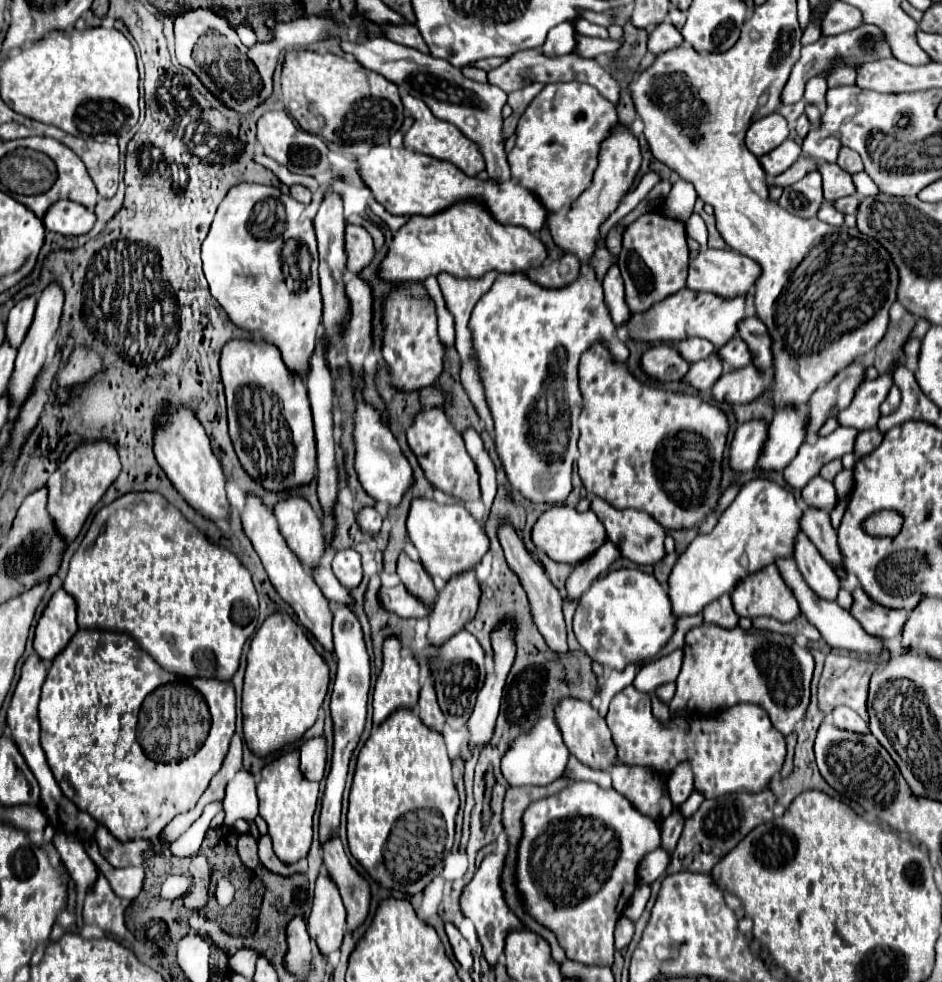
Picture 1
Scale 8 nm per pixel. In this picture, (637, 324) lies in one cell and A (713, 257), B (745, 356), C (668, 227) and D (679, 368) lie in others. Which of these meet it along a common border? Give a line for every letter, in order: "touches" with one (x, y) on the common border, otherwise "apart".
A: touches (714, 292)
B: touches (725, 342)
C: touches (659, 302)
D: touches (664, 341)

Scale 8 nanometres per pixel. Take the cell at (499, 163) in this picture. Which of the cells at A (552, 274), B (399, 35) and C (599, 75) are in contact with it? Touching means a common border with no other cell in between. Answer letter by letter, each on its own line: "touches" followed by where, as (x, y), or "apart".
A: apart
B: touches (407, 47)
C: touches (498, 87)

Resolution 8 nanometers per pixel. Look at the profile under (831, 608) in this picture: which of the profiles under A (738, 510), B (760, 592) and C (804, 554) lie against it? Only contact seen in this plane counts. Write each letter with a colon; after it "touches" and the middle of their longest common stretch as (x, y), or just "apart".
A: touches (782, 556)
B: touches (788, 586)
C: touches (808, 584)

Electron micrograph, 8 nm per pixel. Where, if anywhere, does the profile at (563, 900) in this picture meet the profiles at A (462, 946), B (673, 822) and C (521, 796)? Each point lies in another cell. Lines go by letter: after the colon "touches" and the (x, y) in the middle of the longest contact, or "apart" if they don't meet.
A: apart
B: touches (660, 835)
C: touches (533, 802)

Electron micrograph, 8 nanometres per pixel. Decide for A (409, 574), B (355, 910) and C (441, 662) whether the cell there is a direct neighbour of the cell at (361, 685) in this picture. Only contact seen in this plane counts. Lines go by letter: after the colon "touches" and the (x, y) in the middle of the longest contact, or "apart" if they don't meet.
A: apart
B: touches (329, 840)
C: apart

